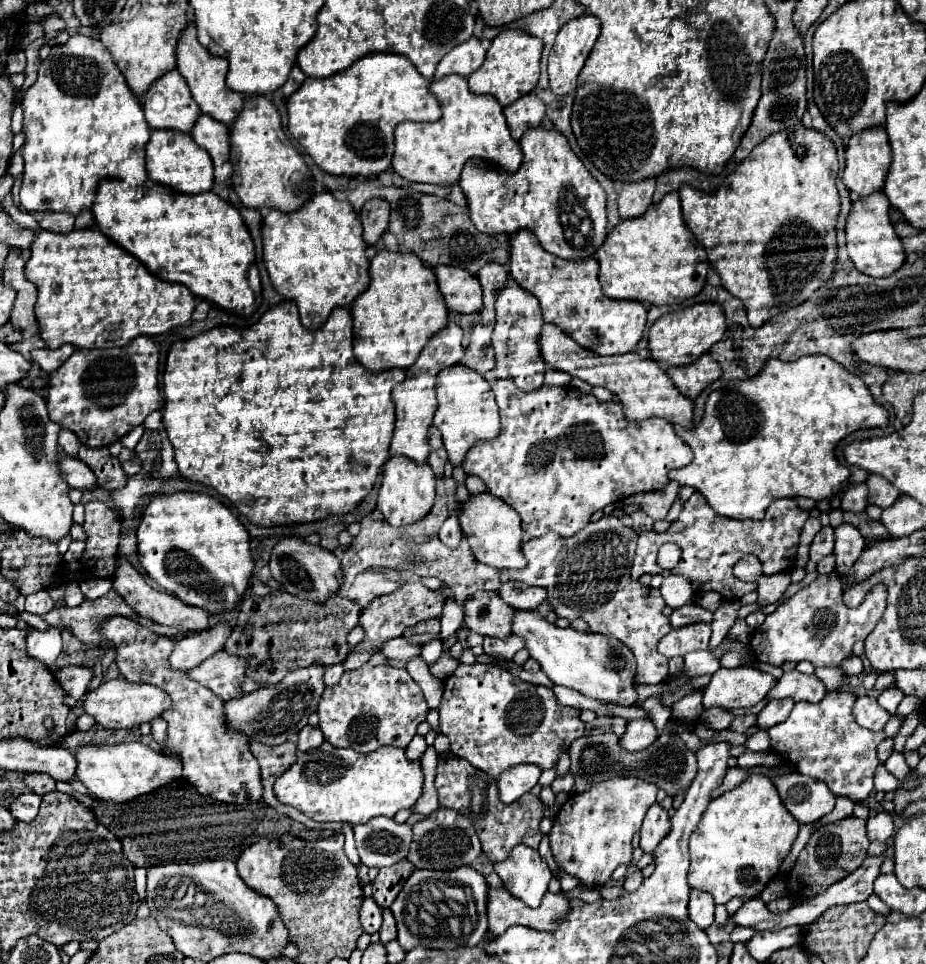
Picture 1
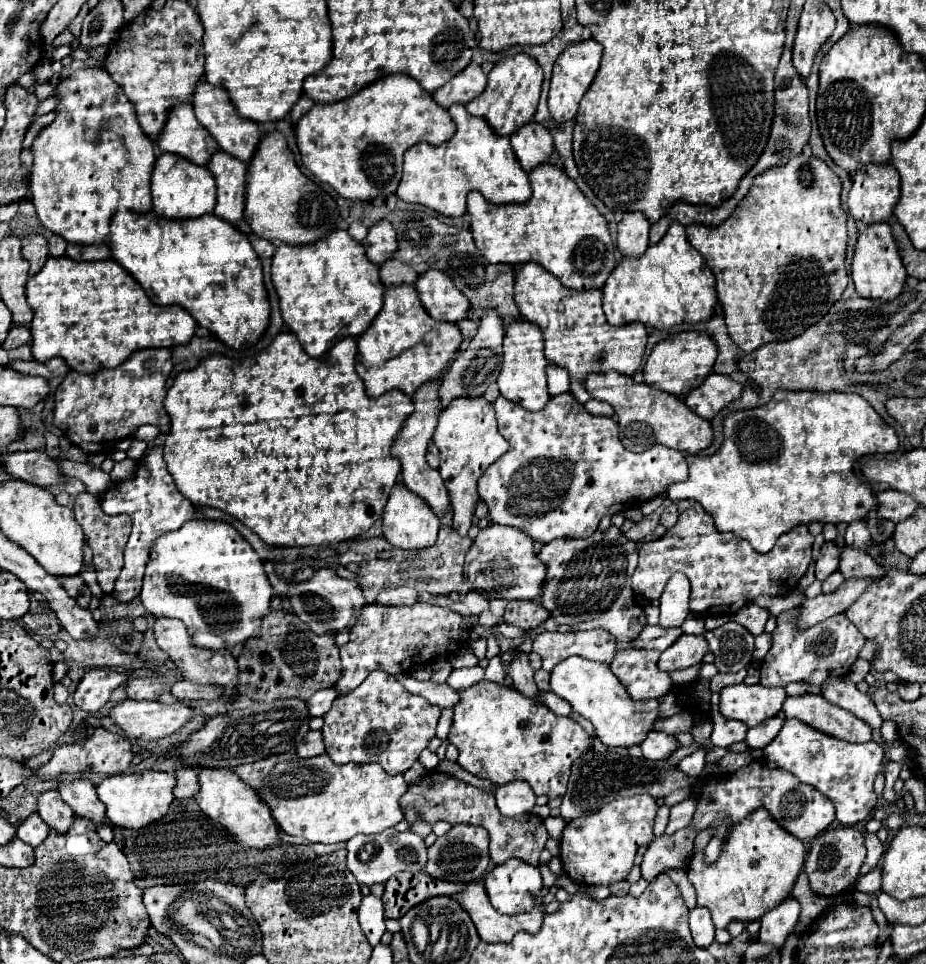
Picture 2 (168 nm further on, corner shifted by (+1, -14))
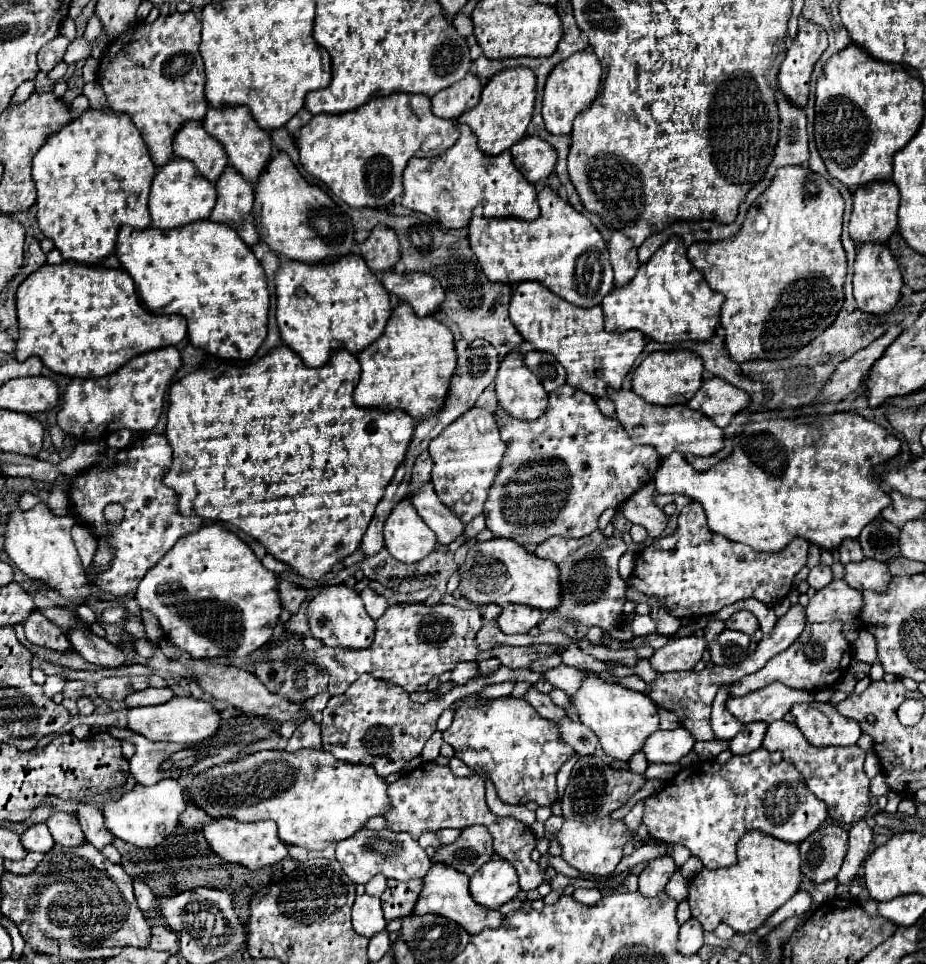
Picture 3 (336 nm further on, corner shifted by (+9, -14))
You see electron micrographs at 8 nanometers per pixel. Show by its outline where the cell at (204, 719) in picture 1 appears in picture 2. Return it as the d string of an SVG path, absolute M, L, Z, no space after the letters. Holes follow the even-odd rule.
M201 769L199 771L199 793L197 803L201 811L213 821L221 823L237 843L243 843L245 849L269 849L281 843L279 827L271 817L271 811L257 793L243 783L231 769Z

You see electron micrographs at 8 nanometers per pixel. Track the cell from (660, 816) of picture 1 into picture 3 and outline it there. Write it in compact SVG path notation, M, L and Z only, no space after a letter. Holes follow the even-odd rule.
M669 855L651 859L647 863L647 867L643 869L643 873L639 875L639 891L647 897L657 895L667 885L667 881L675 869L677 869L675 861Z

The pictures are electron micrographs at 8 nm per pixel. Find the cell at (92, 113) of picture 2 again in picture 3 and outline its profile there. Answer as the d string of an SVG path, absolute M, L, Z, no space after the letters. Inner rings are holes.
M87 109L75 121L67 123L61 131L53 133L45 141L45 145L33 157L33 183L37 187L37 203L35 203L35 207L37 207L39 229L43 231L45 237L49 237L55 243L55 247L61 251L61 255L65 259L71 259L71 261L77 261L77 263L85 263L85 265L97 265L103 257L107 257L107 255L113 253L113 249L115 249L115 237L117 237L117 231L119 231L121 225L129 225L129 227L137 227L137 229L145 229L145 227L151 225L149 211L147 211L147 197L149 197L149 187L151 187L155 171L157 171L157 167L155 167L155 163L149 157L145 141L141 139L141 133L137 131L137 127L133 127L133 121L129 119L129 115L125 115L125 113L113 113L111 109Z

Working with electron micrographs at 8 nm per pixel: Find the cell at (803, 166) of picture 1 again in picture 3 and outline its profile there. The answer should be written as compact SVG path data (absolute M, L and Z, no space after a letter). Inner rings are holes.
M789 165L789 167L781 167L775 177L771 179L769 187L759 195L759 199L749 207L745 223L741 225L741 229L723 241L715 241L715 243L693 243L687 249L687 257L693 263L693 267L697 267L703 275L705 281L709 283L709 287L717 293L725 295L725 303L721 307L721 327L725 329L725 345L729 349L731 359L743 363L743 361L751 361L751 359L785 359L789 355L793 355L797 349L801 349L805 343L809 343L811 339L815 339L821 331L825 331L825 327L829 327L829 323L835 319L837 311L841 309L843 303L843 283L845 283L845 275L847 275L847 259L845 259L845 251L841 245L841 223L843 223L843 197L839 193L837 187L833 187L823 175L811 171L805 165Z

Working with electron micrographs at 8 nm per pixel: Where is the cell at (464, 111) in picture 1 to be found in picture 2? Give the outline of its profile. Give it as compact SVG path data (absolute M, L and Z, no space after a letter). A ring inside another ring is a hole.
M453 105L449 113L457 125L455 135L441 147L417 143L405 153L397 197L407 203L425 205L445 217L463 217L467 213L467 195L471 191L479 191L485 201L495 205L527 201L531 195L529 177L517 163L509 137L493 133L485 119L469 115L463 105Z

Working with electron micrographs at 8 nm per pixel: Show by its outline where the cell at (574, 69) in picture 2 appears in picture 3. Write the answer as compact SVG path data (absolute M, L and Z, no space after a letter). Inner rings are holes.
M589 49L577 51L569 59L563 59L549 73L549 79L545 85L545 95L543 95L543 121L545 121L545 127L549 133L553 133L553 135L571 133L571 125L573 125L575 115L579 111L587 109L591 105L591 101L595 99L595 95L599 93L601 75L603 75L601 61Z

